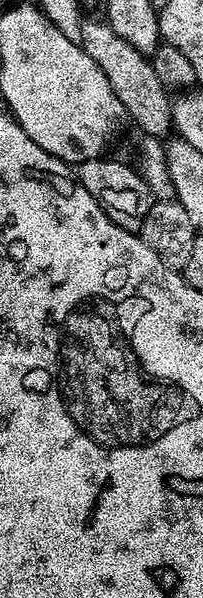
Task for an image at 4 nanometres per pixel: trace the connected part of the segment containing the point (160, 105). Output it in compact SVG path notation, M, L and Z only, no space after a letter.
M90 17L84 18L81 25L81 43L87 55L99 65L109 79L113 91L123 105L126 116L141 128L142 134L164 138L166 132L172 130L171 99L164 84L158 80L150 60L118 37L104 20L95 21Z

